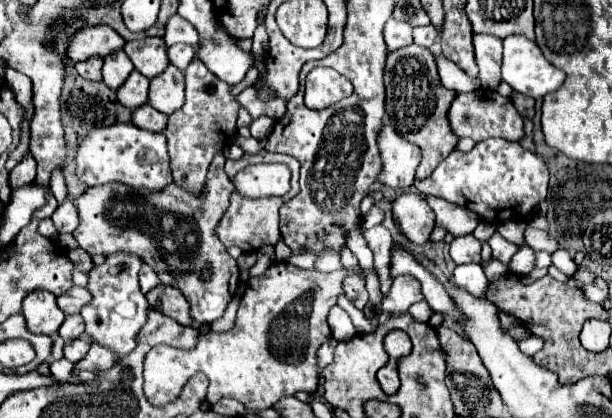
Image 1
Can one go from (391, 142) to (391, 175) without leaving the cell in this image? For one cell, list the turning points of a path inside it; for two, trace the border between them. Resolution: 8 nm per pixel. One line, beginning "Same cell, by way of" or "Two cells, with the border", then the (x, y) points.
Same cell, by way of (400, 160)

